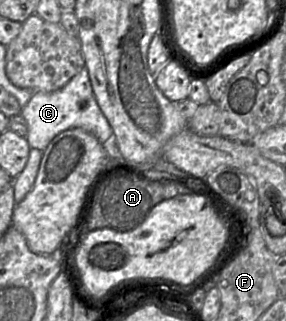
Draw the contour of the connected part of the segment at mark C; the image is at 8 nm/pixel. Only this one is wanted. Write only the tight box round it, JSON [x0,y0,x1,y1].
[21,66,113,151]

